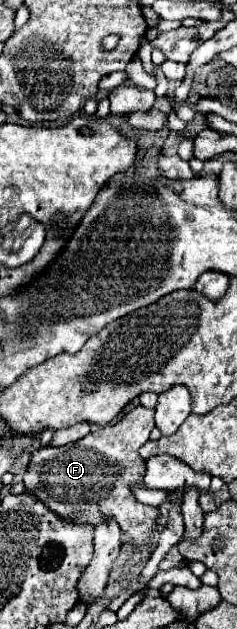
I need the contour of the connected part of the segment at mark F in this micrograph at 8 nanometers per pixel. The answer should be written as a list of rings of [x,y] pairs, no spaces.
[[[137,405],[125,413],[121,421],[103,427],[99,435],[89,435],[65,447],[41,447],[31,455],[29,469],[23,477],[25,489],[35,493],[49,509],[71,521],[97,525],[99,517],[115,517],[125,543],[149,537],[155,533],[161,513],[157,507],[137,503],[127,483],[143,479],[145,461],[139,457],[139,447],[149,441],[149,433],[155,427],[153,413],[153,409]]]

